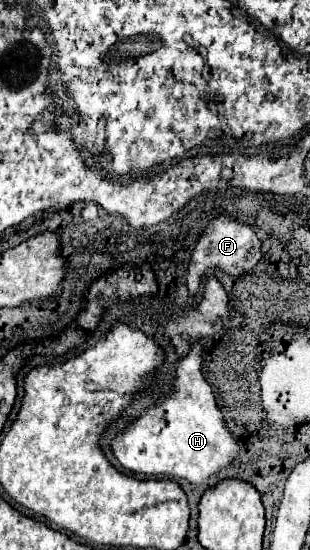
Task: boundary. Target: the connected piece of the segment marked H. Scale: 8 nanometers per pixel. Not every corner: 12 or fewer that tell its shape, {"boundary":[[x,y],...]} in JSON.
{"boundary":[[180,360],[174,394],[112,440],[132,472],[198,486],[240,446],[202,374]]}

